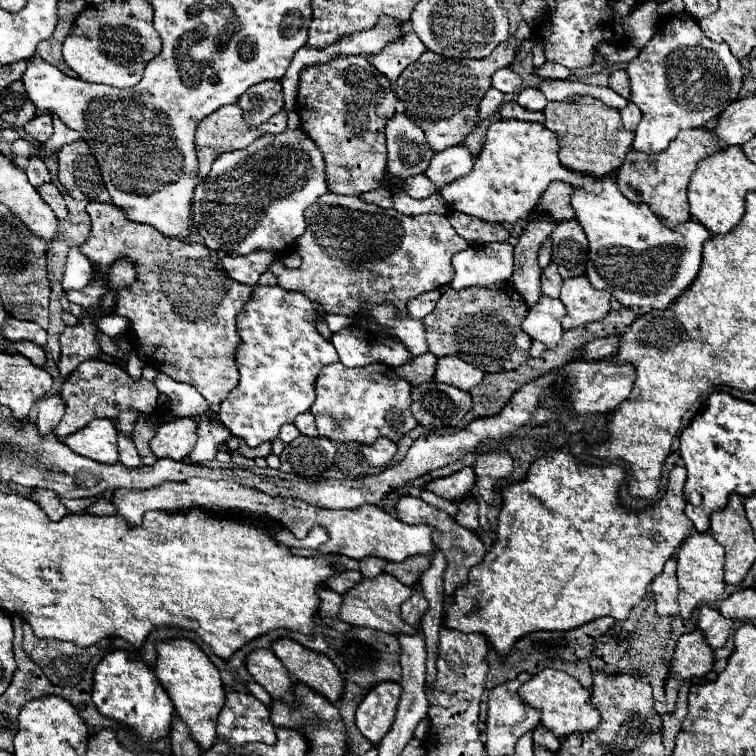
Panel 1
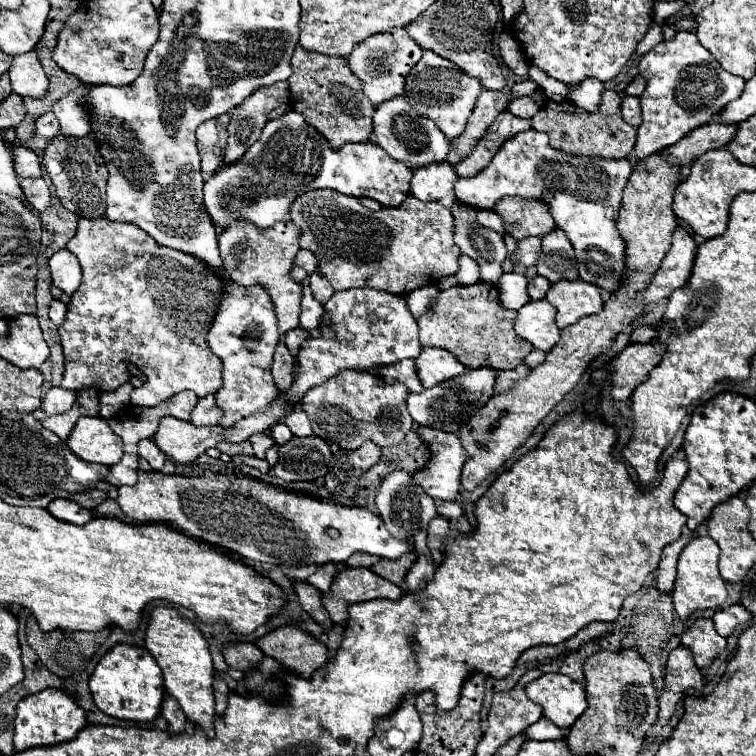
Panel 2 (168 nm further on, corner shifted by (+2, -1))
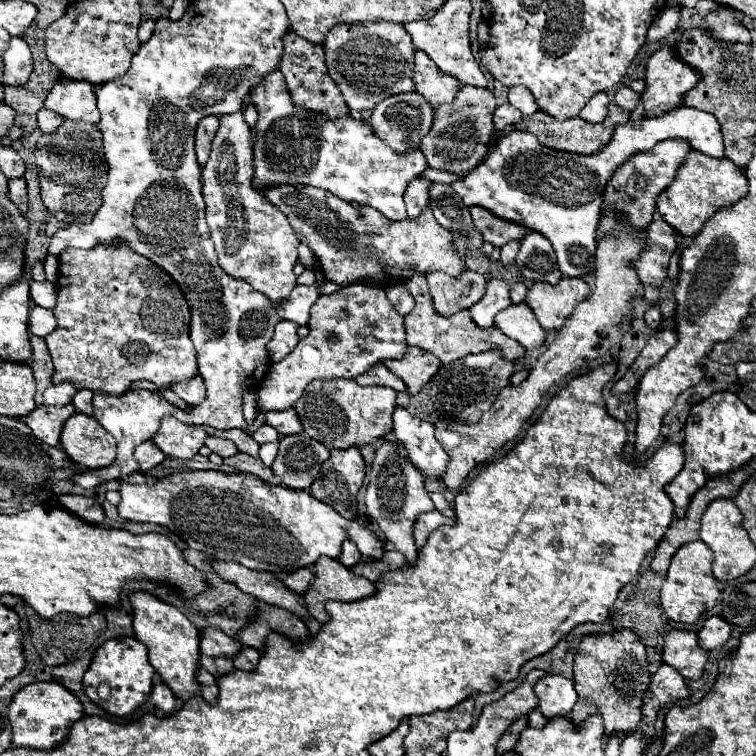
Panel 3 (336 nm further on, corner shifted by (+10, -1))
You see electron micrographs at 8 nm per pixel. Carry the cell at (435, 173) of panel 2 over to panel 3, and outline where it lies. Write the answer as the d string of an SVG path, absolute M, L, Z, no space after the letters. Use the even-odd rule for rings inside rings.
M414 178L404 194L406 200L406 210L408 210L408 218L418 218L422 208L428 204L428 186L432 182L426 178Z

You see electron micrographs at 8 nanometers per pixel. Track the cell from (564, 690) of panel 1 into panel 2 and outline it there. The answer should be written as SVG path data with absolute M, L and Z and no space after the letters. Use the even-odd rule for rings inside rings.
M542 674L538 680L534 680L532 684L526 686L526 694L534 704L542 706L544 716L550 722L554 722L558 728L570 728L580 718L580 714L584 714L584 710L588 708L584 686L574 682L568 676L560 676L560 674Z

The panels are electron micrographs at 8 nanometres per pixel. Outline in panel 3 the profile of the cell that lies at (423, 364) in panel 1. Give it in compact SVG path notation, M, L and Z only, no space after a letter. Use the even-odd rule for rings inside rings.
M384 364L372 366L366 374L362 374L360 378L356 378L356 382L358 382L360 386L372 386L372 384L378 384L378 386L394 388L396 392L406 392L404 382L402 382L396 374L392 374Z

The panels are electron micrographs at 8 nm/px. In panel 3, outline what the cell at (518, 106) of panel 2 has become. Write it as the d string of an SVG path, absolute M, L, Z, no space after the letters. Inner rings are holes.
M502 104L502 106L498 106L498 108L494 110L492 118L494 118L496 130L506 130L508 126L514 126L514 124L522 118L522 114L520 114L520 110L512 108L510 104Z

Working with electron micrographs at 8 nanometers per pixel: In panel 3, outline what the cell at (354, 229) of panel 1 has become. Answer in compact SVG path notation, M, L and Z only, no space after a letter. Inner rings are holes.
M280 184L264 190L264 196L278 206L290 220L300 242L306 242L322 264L330 282L340 286L356 278L374 278L382 286L406 282L412 274L442 270L450 276L464 272L464 260L454 250L454 236L440 226L426 206L416 220L392 222L374 208L354 208L352 204L328 194L328 190L304 184Z

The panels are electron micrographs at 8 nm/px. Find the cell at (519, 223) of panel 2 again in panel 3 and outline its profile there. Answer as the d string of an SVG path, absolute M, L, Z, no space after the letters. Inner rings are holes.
M472 206L470 214L472 214L472 222L474 222L476 230L480 230L484 242L490 242L490 244L494 244L498 248L504 246L510 240L520 240L526 234L526 228L494 216L486 208Z

